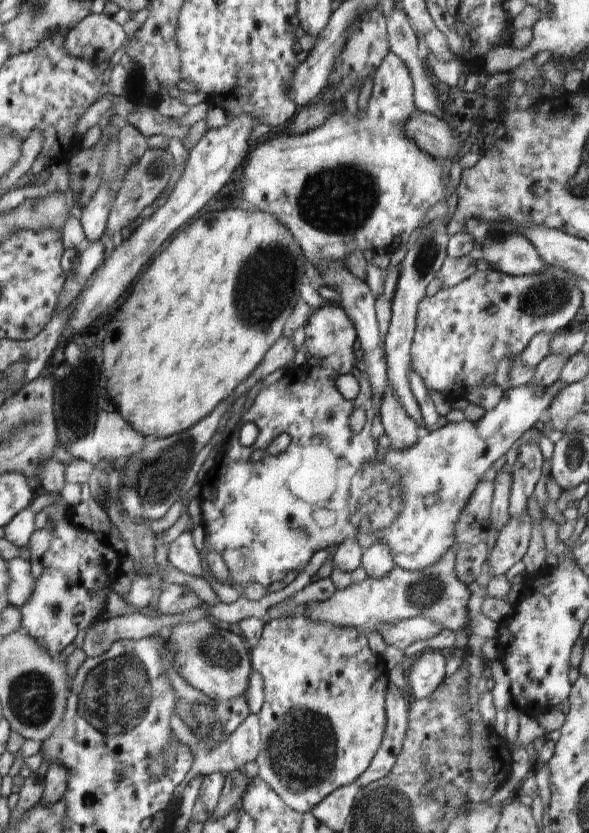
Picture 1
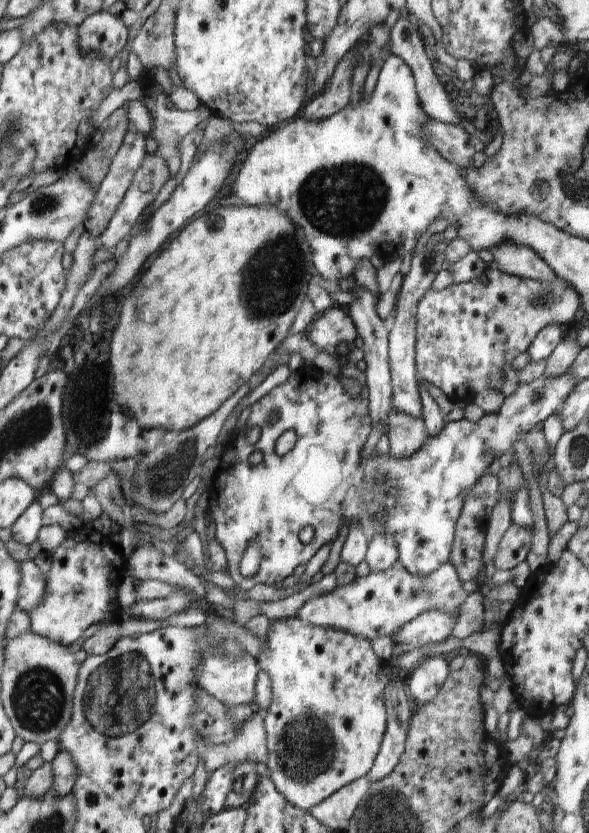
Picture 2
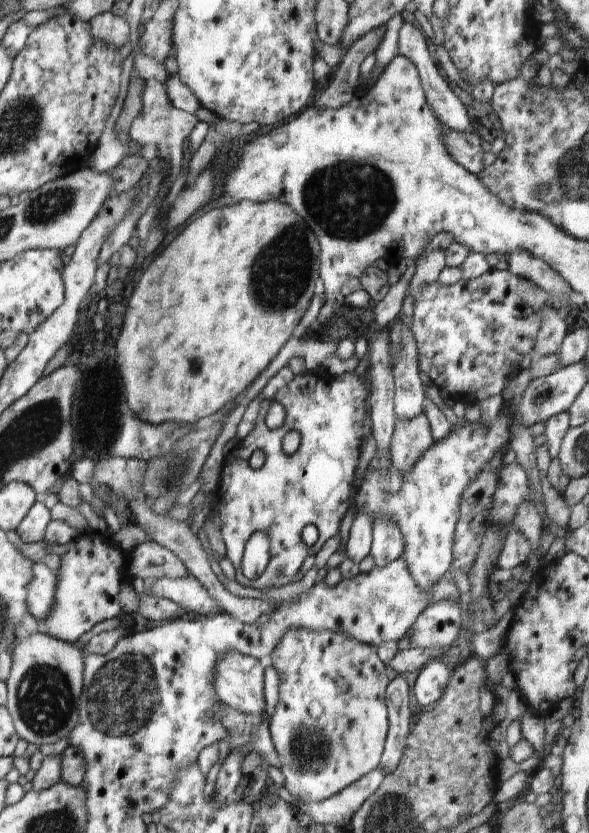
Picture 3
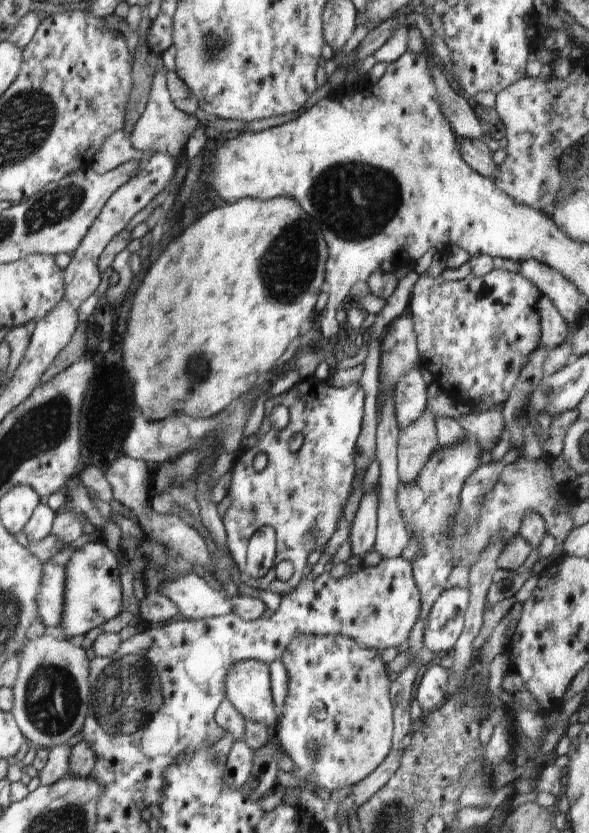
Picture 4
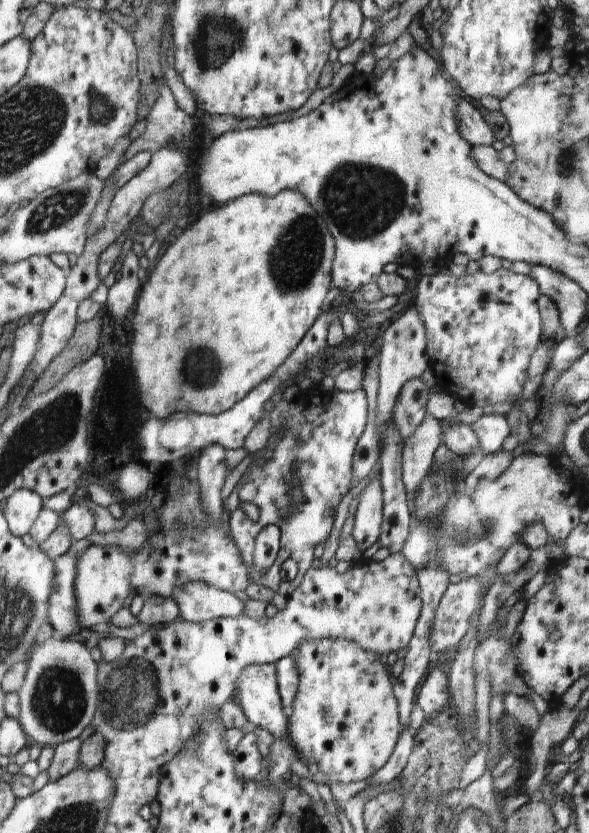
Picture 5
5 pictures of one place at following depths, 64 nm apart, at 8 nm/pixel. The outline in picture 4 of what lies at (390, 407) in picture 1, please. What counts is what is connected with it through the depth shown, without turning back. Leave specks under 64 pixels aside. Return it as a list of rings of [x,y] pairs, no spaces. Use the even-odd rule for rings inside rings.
[[[428,410],[408,428],[399,430],[398,448],[398,477],[402,484],[414,484],[420,470],[428,462],[428,458],[436,452],[438,436],[436,436],[436,420]]]

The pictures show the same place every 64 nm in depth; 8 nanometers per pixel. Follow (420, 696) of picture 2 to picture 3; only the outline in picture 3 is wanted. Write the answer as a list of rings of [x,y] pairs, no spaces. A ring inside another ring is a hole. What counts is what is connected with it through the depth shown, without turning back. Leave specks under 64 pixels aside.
[[[438,660],[428,662],[420,672],[412,686],[412,692],[420,705],[421,710],[432,707],[444,694],[452,672]]]

